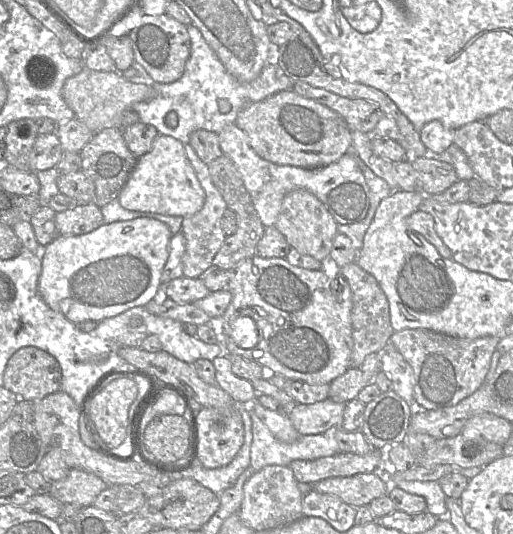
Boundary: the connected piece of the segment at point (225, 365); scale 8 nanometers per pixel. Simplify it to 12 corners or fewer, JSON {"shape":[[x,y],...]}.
{"shape":[[227,354],[212,361],[216,383],[237,404],[251,404],[257,392],[236,376]]}

